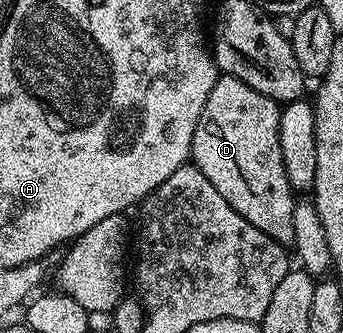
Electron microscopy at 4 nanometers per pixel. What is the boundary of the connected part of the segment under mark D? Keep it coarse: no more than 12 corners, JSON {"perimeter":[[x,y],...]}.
{"perimeter":[[219,76],[192,164],[252,227],[293,246],[277,101]]}

